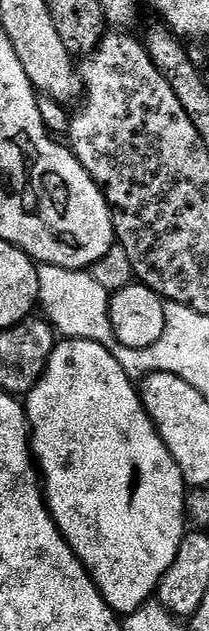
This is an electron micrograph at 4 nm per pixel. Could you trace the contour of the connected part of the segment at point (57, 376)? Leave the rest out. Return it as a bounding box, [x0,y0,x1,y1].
[27,338,187,614]

